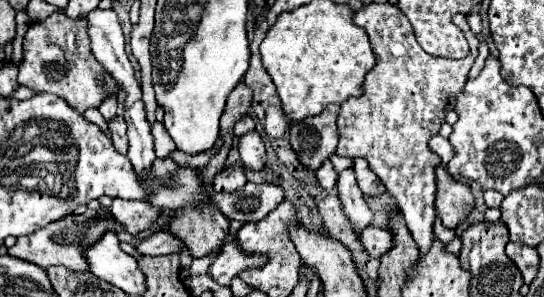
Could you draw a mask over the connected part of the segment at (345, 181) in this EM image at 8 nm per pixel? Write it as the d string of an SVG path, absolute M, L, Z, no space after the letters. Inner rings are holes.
M346 168L340 172L338 176L338 184L336 184L336 192L342 200L344 212L350 218L352 226L356 232L360 232L360 228L366 228L372 222L372 212L364 202L364 196L356 184L356 176L354 176L354 168Z

